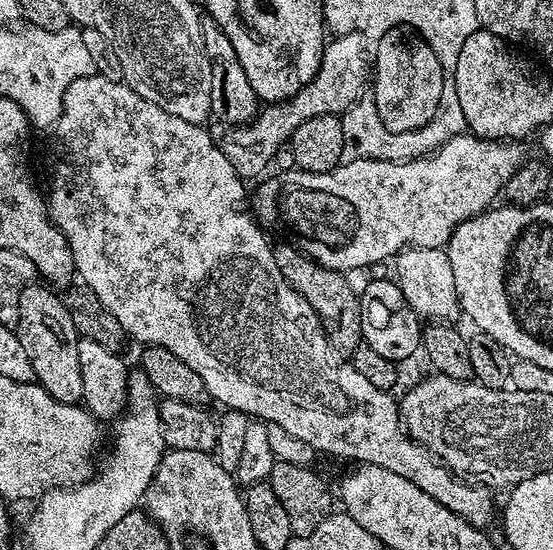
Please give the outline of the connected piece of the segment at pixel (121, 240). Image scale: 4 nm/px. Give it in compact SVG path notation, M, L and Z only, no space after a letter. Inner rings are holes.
M102 73L73 79L65 89L63 108L53 128L55 160L51 163L51 192L46 192L45 202L54 230L65 237L73 253L75 270L82 286L93 289L93 293L101 297L101 305L105 305L105 309L109 309L109 313L117 317L117 321L130 338L132 335L133 338L140 339L140 344L164 347L169 349L169 353L173 353L173 357L181 357L181 361L185 361L185 365L189 365L189 369L194 369L197 377L205 381L208 396L212 400L215 398L217 402L224 403L224 408L245 413L255 421L281 425L281 429L293 433L293 437L301 437L301 441L308 443L320 456L336 455L339 459L356 459L354 462L359 465L372 463L381 469L389 469L389 473L397 473L413 481L417 489L429 493L429 497L445 505L445 509L468 519L474 527L486 528L486 523L497 515L497 503L495 507L494 501L491 500L492 492L486 487L472 485L460 479L449 468L444 467L422 443L415 442L403 426L396 396L391 391L377 389L377 385L369 385L369 381L358 377L352 378L351 391L346 391L342 381L335 379L335 371L331 368L330 361L323 359L329 355L329 344L327 334L319 324L318 315L283 280L283 274L275 264L272 244L267 244L268 236L260 230L256 220L246 210L239 211L244 180L233 169L233 165L229 165L229 157L221 153L218 142L206 131L208 128L197 123L181 121L181 117L165 113L165 109L145 101L145 97L141 97L132 87L128 87L118 78L115 79L106 79Z

